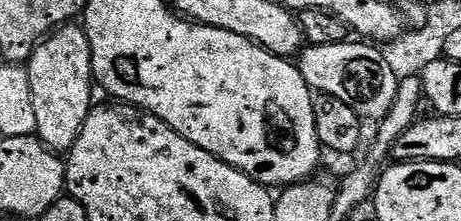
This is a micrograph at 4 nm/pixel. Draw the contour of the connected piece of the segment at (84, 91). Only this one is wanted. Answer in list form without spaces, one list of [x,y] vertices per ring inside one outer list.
[[[63,24],[57,27],[53,33],[43,38],[34,47],[28,63],[28,73],[32,92],[32,108],[36,112],[36,137],[50,150],[69,152],[76,144],[76,136],[80,136],[80,128],[84,128],[84,120],[90,114],[92,109],[90,97],[93,96],[96,86],[92,68],[92,52],[85,29],[78,24]]]

